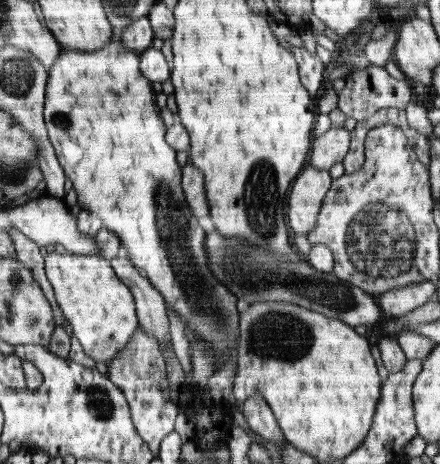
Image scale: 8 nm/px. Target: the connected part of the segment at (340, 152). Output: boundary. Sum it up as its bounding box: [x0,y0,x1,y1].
[308,127,350,171]

